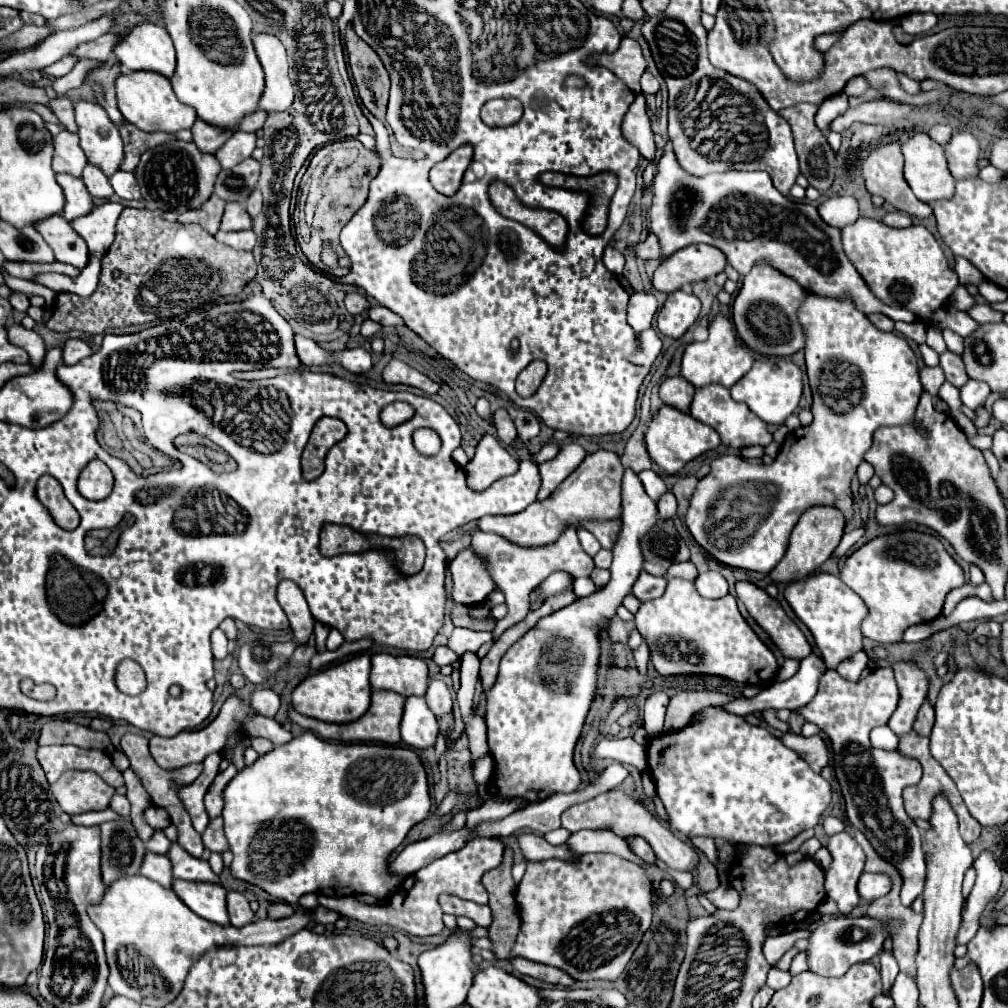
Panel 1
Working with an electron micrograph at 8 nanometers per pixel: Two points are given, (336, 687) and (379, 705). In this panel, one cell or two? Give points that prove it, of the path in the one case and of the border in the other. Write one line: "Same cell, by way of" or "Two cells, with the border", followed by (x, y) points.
Two cells, with the border (311, 718), (334, 724), (355, 722), (358, 718), (363, 717), (366, 710), (370, 707), (370, 696), (373, 689)

